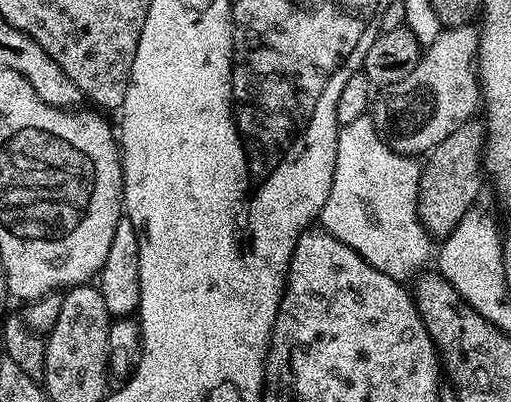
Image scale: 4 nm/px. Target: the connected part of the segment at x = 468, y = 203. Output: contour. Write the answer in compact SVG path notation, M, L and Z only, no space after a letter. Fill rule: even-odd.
M475 118L452 130L452 134L448 134L444 142L435 144L425 157L420 178L418 216L431 237L445 238L452 234L456 222L460 222L460 218L477 205L474 203L482 192L482 180L484 184L485 146L486 129L481 119Z

